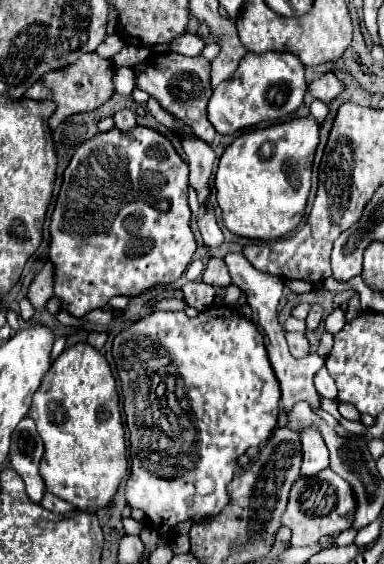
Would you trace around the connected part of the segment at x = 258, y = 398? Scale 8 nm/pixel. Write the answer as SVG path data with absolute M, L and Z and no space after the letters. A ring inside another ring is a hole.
M225 304L221 306L211 306L203 312L199 312L197 318L189 318L185 312L171 312L171 310L151 310L151 314L143 316L141 320L129 324L125 330L121 330L115 340L113 340L113 358L117 366L117 374L121 380L121 392L123 392L123 410L127 416L127 428L129 428L129 442L131 442L131 476L127 480L125 496L127 504L131 508L139 508L145 512L153 528L167 536L167 532L177 526L179 522L185 522L193 518L195 522L215 516L221 512L221 508L229 502L225 486L231 482L233 472L235 472L235 460L245 454L247 448L259 446L269 440L277 426L277 416L279 416L279 400L281 400L281 390L279 390L279 380L269 364L263 334L257 330L257 326L249 320L245 320L235 308L229 308Z

